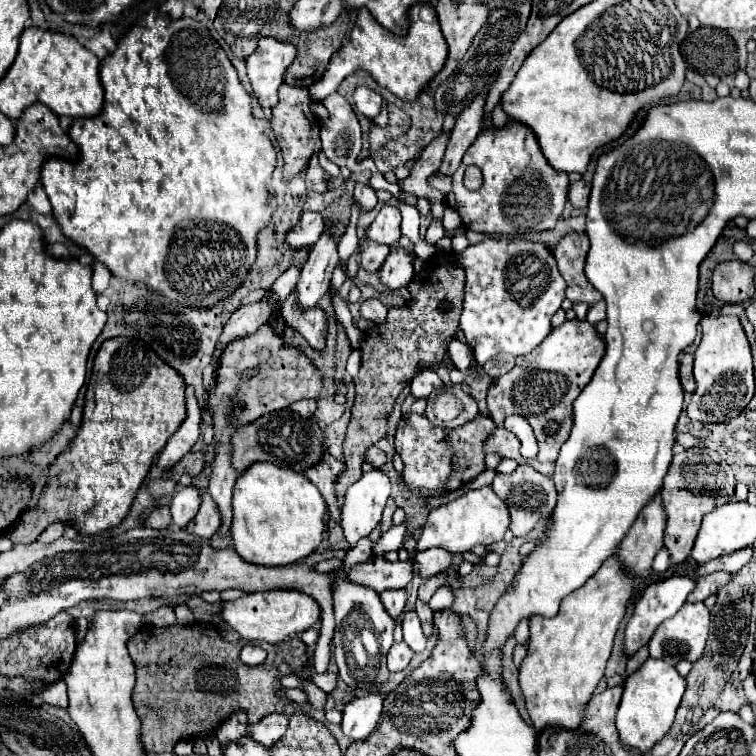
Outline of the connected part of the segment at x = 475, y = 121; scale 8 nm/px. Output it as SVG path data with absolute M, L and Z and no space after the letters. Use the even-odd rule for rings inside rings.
M484 86L484 90L478 94L478 98L458 116L458 120L456 120L452 132L450 132L450 146L446 146L446 154L442 158L442 166L438 168L440 174L452 176L454 170L458 170L466 148L480 134L482 118L484 118L486 90L488 90L488 86Z

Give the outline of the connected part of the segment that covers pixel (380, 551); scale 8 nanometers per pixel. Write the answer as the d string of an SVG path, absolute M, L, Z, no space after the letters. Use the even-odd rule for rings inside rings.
M400 524L400 526L392 526L388 532L384 532L376 542L374 542L374 550L372 554L374 556L380 556L384 558L390 550L398 550L404 542L404 536L408 532L408 524Z

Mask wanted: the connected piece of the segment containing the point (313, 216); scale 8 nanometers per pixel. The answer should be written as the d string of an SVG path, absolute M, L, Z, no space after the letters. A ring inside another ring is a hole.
M302 212L298 224L284 234L284 240L292 248L314 246L318 242L318 238L322 236L322 232L324 232L322 216L318 212Z

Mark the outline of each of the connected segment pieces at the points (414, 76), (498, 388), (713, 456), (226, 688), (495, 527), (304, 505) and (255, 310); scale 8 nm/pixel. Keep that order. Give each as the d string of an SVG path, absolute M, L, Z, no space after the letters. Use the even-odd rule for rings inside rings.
M416 4L412 8L414 12L410 10L410 30L408 30L408 36L404 36L404 38L394 36L392 32L382 28L378 22L374 22L370 12L360 10L360 14L356 16L354 28L352 28L350 44L344 44L334 54L322 80L316 82L316 86L310 86L310 98L314 102L326 98L328 94L336 92L336 88L355 71L355 68L364 68L378 82L378 86L388 88L400 100L414 102L418 98L418 94L426 88L426 84L436 78L436 74L442 70L442 66L446 64L446 58L448 58L448 46L440 32L438 20L434 18L432 22L424 22L420 18L420 8L422 6Z
M566 320L562 326L552 328L552 332L546 336L546 342L542 346L536 346L530 354L524 354L522 358L516 358L516 366L494 380L494 384L488 390L488 412L494 420L496 428L484 442L486 454L498 454L500 458L512 458L518 464L528 464L540 474L552 476L554 472L554 460L560 452L560 446L570 436L572 428L572 404L582 392L582 388L592 380L594 370L598 368L602 356L604 356L604 340L596 332L596 328L588 320ZM510 414L524 416L538 440L538 456L534 460L524 460L520 456L520 440L504 428L504 420ZM548 420L560 420L562 428L554 436L546 436L544 424Z
M696 446L674 454L670 470L666 474L664 486L660 490L662 506L666 512L666 530L664 530L664 548L670 552L672 564L680 564L690 556L696 534L700 530L702 516L716 506L728 504L734 496L734 474L732 468L722 460L722 456L704 446Z
M196 622L188 626L176 624L176 626L162 626L162 628L146 624L138 630L134 638L130 638L128 652L136 664L136 686L132 692L132 702L142 724L140 740L146 750L172 752L178 740L190 740L196 732L214 732L238 708L248 712L250 724L258 722L260 718L272 712L282 710L282 706L288 700L278 698L274 692L280 688L278 680L282 676L296 674L308 662L308 652L302 640L294 636L294 638L288 638L286 642L270 644L266 648L268 658L260 666L246 666L240 660L240 650L242 650L242 642L230 644L222 640L222 636L214 626L196 624Z
M484 486L480 490L468 490L460 498L428 514L428 520L424 524L424 530L418 542L418 550L428 550L432 546L438 546L448 552L462 554L462 552L472 550L472 546L476 544L490 546L504 538L508 524L510 524L510 514L506 510L506 504L494 494L490 486Z
M254 462L250 470L238 476L232 504L232 544L246 562L262 566L296 564L322 542L326 504L304 474L274 466L272 462Z
M270 296L268 302L266 300L260 300L260 302L248 304L244 308L238 308L230 316L230 320L224 326L222 338L218 338L218 350L214 350L214 364L216 364L216 368L214 368L212 378L210 378L210 384L206 388L206 398L210 396L210 390L214 390L214 382L218 378L218 358L222 358L222 350L230 342L234 342L234 338L244 338L246 334L254 334L254 330L258 330L262 324L268 324L270 314L272 314L272 308L274 308L274 302L276 302L276 298Z

